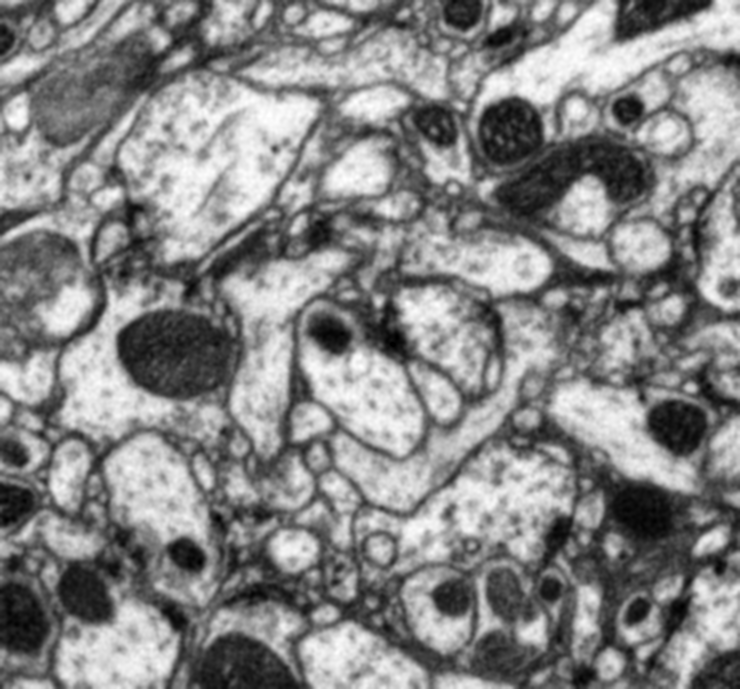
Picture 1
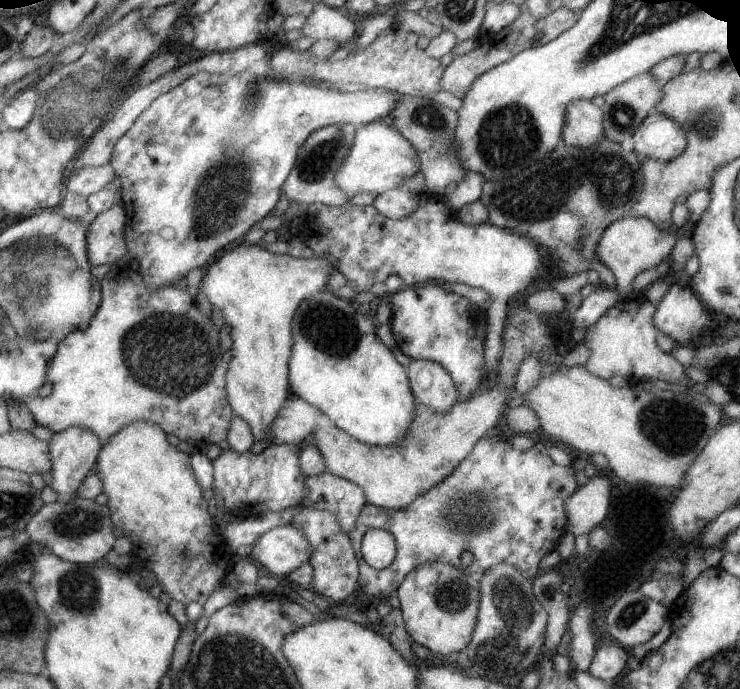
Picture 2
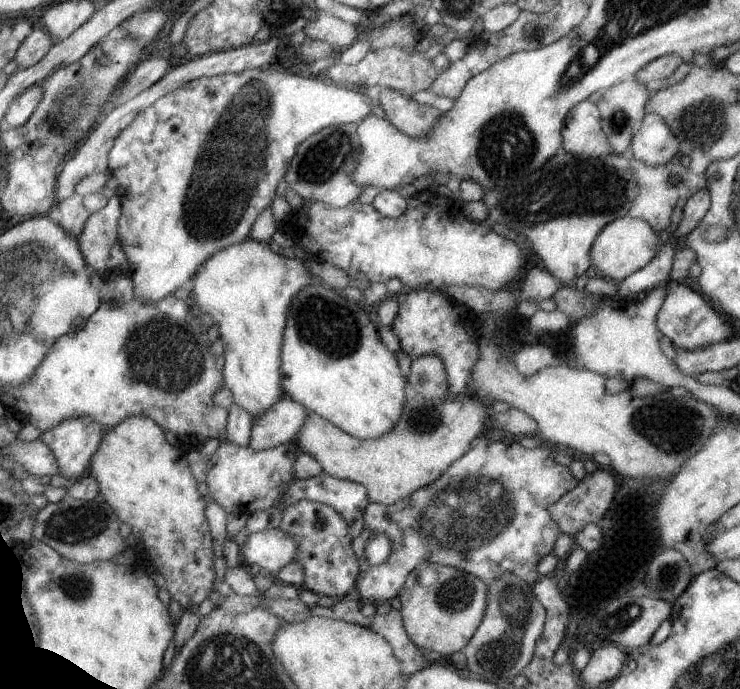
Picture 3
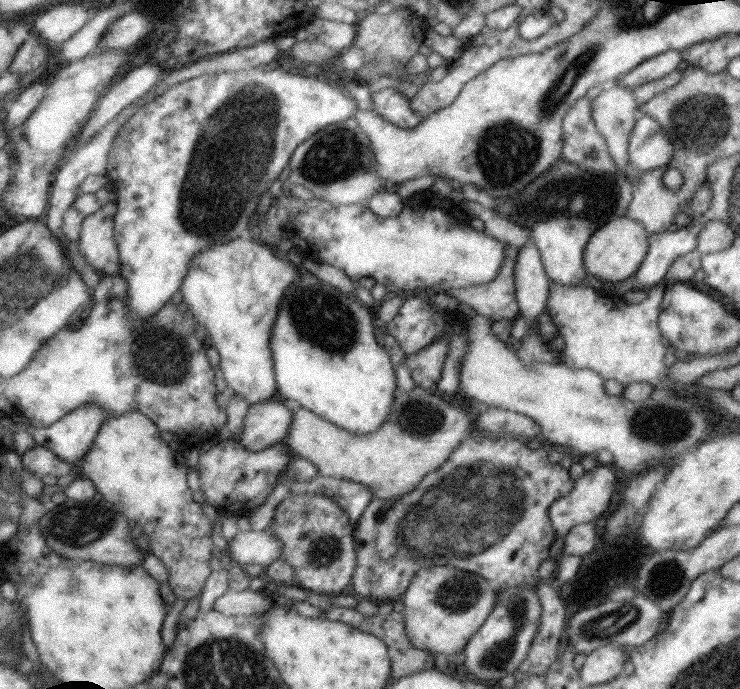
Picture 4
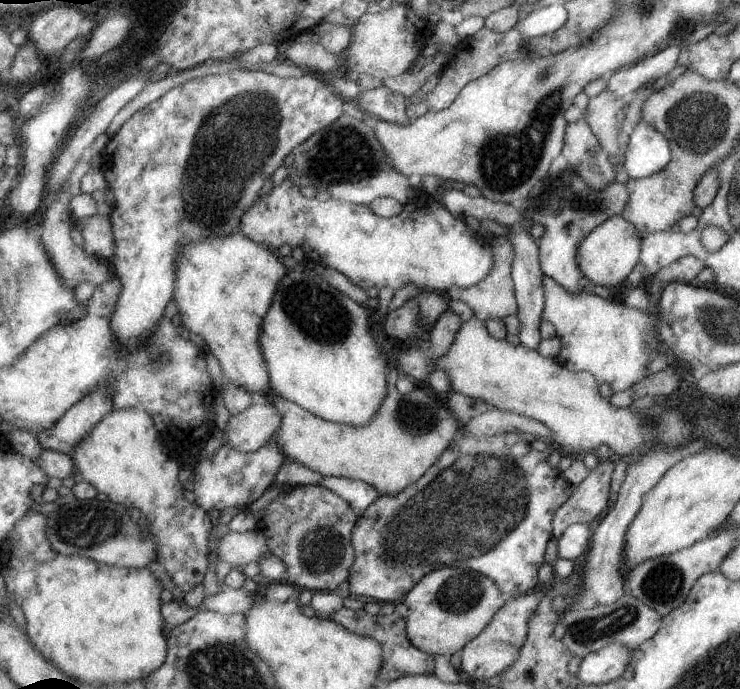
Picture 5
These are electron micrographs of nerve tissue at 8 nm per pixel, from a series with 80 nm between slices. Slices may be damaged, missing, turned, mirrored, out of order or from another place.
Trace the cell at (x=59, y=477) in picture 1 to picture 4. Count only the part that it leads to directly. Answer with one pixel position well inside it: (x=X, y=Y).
(x=73, y=436)

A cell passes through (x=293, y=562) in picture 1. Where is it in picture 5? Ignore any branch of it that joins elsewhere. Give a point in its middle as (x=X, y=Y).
(x=237, y=549)

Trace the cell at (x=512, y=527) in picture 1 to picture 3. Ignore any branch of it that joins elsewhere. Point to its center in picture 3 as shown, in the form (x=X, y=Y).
(x=489, y=514)

